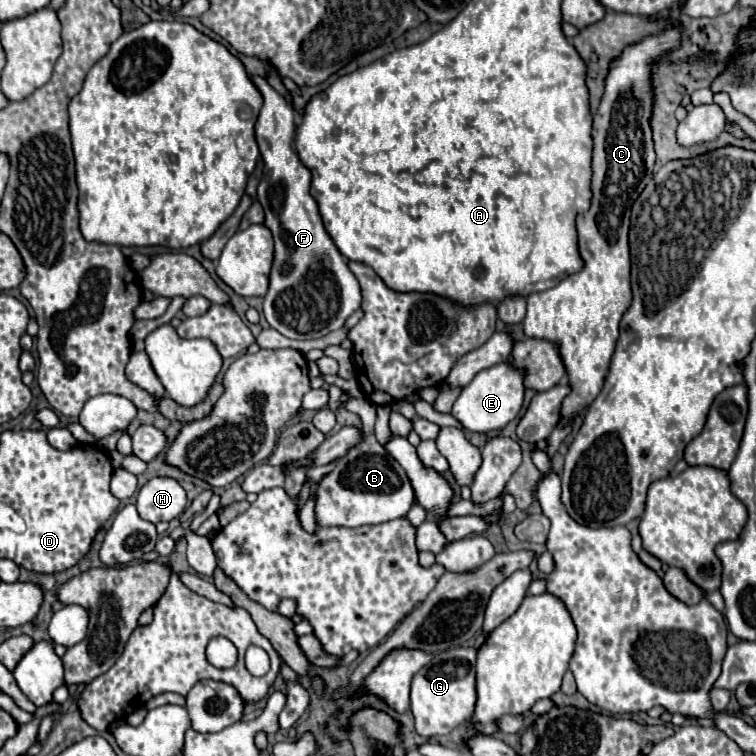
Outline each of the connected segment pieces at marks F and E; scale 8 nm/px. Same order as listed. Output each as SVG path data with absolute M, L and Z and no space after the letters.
M250 76L264 98L256 120L256 142L264 160L264 176L258 184L258 202L264 208L264 226L274 236L274 264L270 288L264 296L264 316L282 336L292 340L314 340L340 330L360 308L362 294L346 258L338 252L324 230L318 204L310 196L310 170L292 148L294 110L262 76Z
M500 362L488 370L482 370L474 376L474 380L468 386L462 388L462 394L458 396L452 408L452 416L460 420L468 432L484 434L490 430L502 430L508 422L512 422L518 416L524 404L524 378L526 372L522 368L512 366L510 362Z

